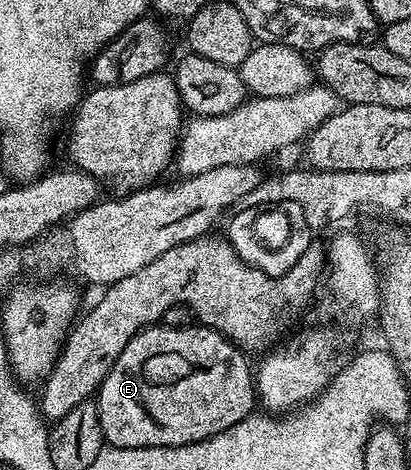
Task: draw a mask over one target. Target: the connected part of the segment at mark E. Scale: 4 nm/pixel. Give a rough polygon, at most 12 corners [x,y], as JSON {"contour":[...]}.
{"contour":[[149,326],[94,397],[113,448],[197,444],[253,415],[249,357]]}

